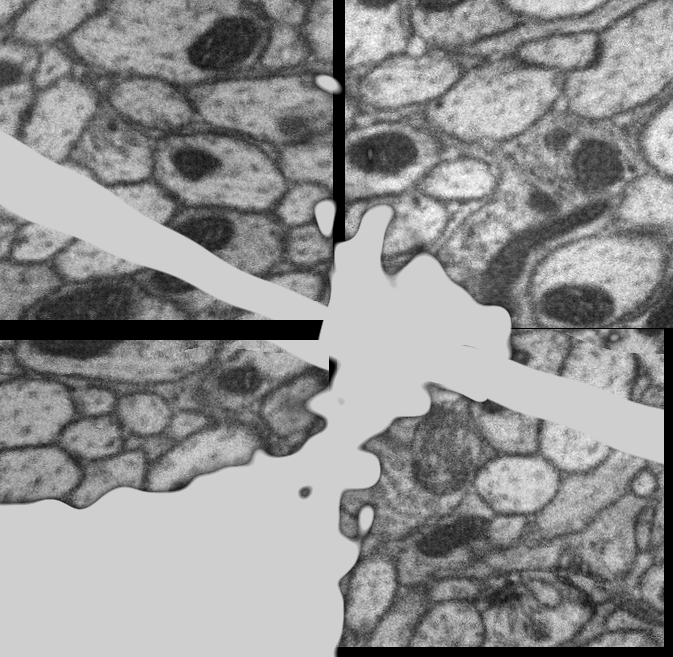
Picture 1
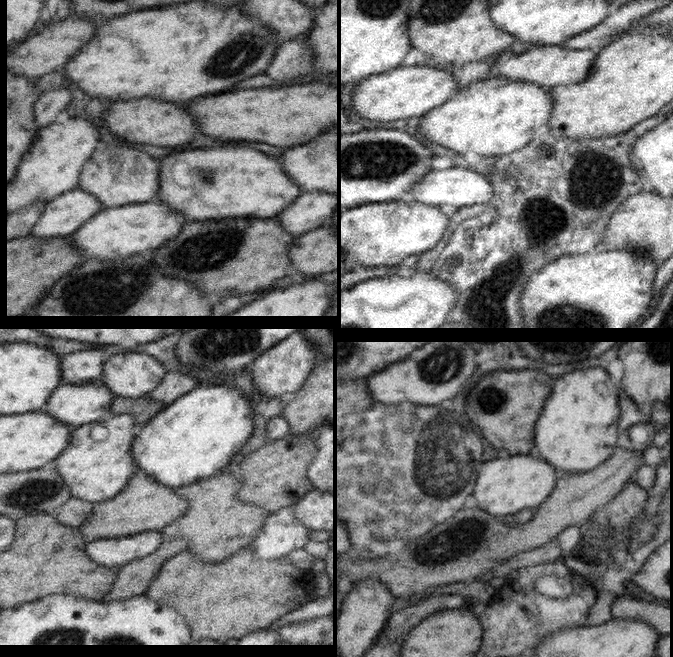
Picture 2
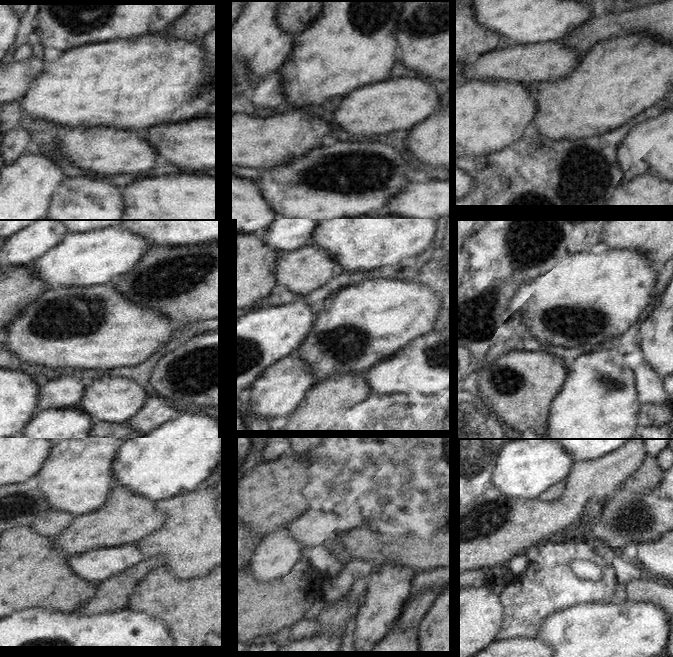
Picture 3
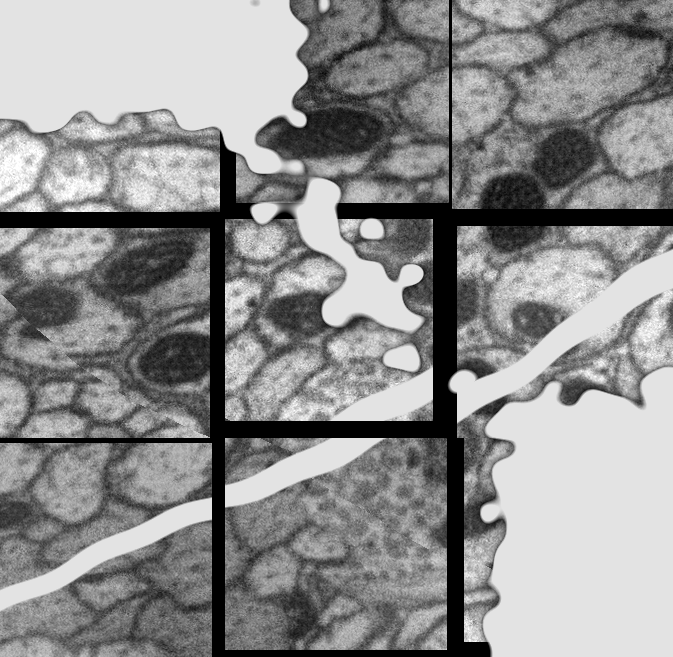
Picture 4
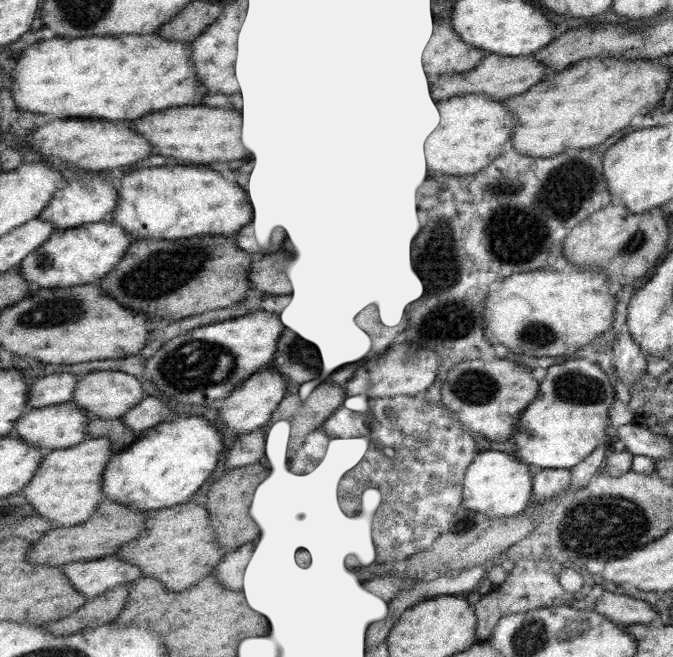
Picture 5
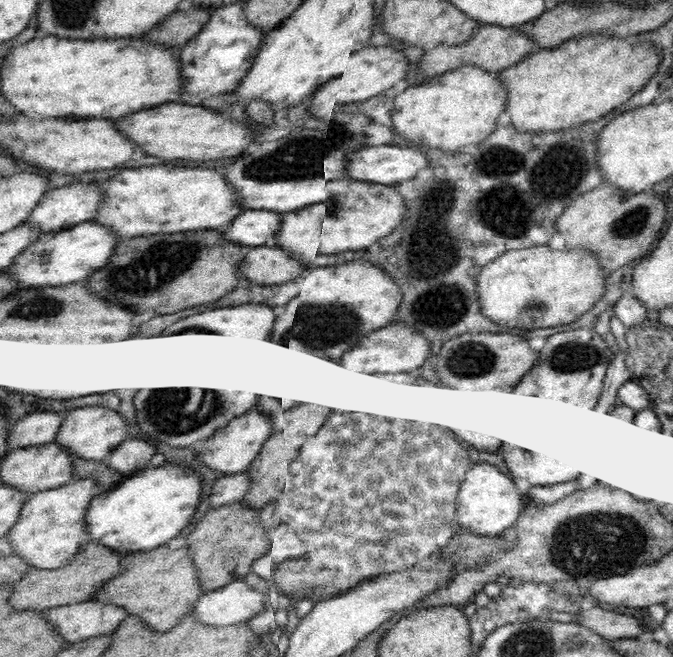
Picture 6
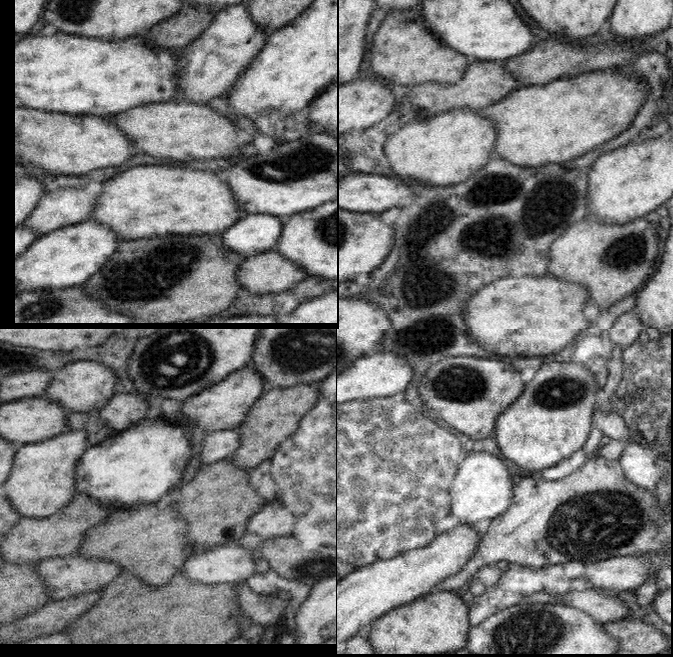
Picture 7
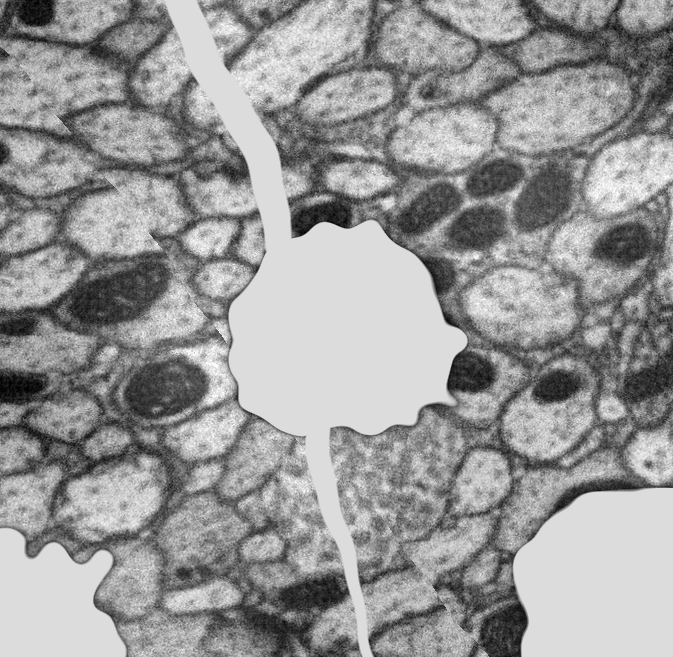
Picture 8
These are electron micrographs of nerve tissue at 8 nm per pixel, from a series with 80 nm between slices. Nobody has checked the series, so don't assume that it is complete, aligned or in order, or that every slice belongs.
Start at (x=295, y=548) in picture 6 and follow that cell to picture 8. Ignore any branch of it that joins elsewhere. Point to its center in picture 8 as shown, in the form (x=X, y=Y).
(x=265, y=547)

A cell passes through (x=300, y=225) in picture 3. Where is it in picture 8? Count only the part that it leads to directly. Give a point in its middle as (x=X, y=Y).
(x=210, y=239)

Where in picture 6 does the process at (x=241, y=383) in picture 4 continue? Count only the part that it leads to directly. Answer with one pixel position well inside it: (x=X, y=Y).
(x=232, y=452)

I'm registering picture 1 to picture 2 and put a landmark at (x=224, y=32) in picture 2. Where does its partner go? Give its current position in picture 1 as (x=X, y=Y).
(x=206, y=22)

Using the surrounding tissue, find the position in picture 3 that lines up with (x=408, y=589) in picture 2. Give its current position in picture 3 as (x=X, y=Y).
(x=433, y=561)

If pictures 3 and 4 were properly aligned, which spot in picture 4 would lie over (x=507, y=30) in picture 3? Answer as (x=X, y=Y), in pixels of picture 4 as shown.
(x=497, y=13)

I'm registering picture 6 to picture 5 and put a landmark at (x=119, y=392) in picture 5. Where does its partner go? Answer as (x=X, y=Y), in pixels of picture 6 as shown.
(x=114, y=428)

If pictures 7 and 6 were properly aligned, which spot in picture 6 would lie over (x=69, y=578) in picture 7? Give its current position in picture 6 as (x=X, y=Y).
(x=65, y=631)

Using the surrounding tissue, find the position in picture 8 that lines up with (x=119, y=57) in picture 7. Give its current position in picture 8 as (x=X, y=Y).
(x=87, y=58)

